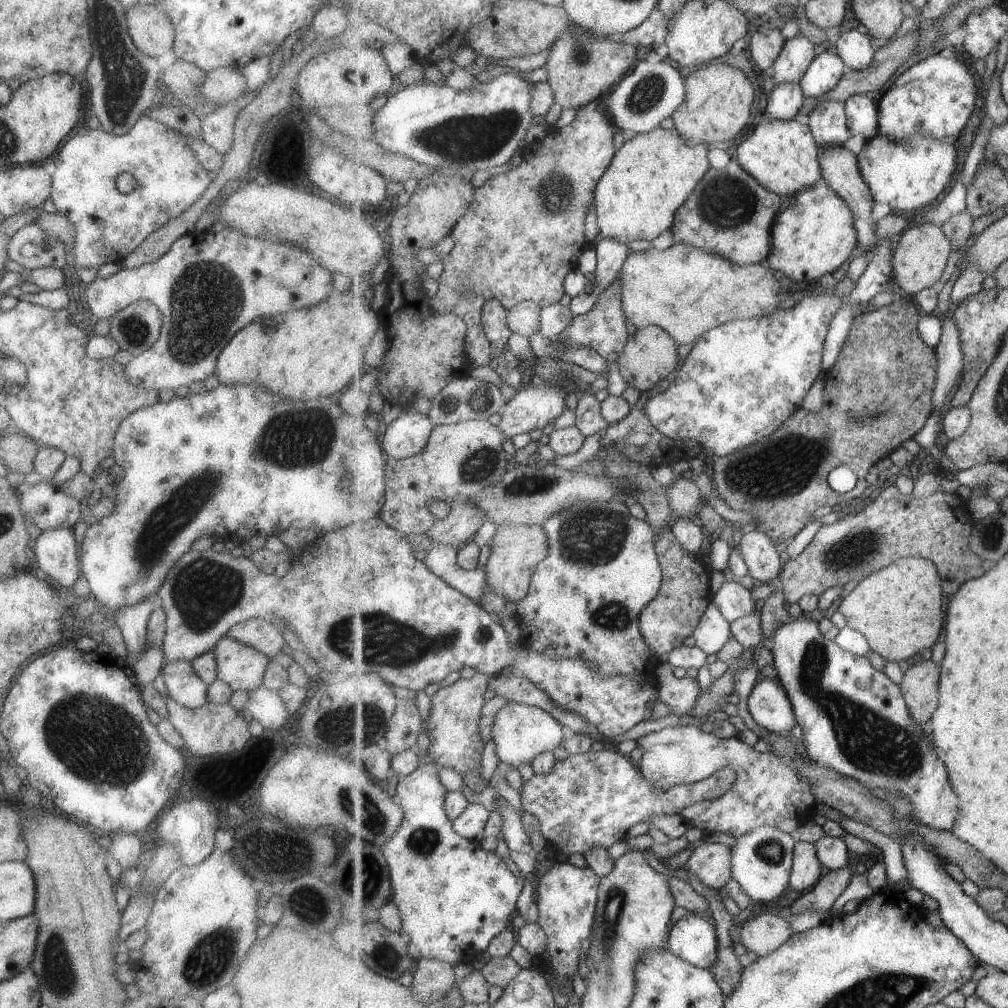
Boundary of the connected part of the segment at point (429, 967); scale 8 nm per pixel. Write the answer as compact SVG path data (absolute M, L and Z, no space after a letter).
M421 957L412 987L427 1006L445 998L458 986L454 966L440 959Z

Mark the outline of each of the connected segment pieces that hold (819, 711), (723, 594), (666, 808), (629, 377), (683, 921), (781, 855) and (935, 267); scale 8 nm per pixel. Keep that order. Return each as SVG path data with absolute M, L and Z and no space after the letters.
M798 618L798 620L793 621L792 623L786 623L777 630L771 646L775 659L774 665L778 670L782 684L784 684L789 692L789 697L793 702L798 723L803 729L804 744L808 750L810 758L825 767L830 767L831 769L844 773L850 778L863 782L869 789L874 790L874 788L882 788L885 789L886 792L890 792L891 790L892 793L903 795L906 799L912 801L915 808L915 814L924 825L930 825L941 831L954 832L957 827L957 820L960 818L962 812L960 795L956 792L955 786L953 785L953 780L949 775L949 768L946 766L945 761L941 759L941 756L937 751L938 746L934 744L933 736L926 734L924 728L922 728L922 723L914 718L913 712L910 710L908 701L906 700L902 684L896 684L890 676L886 675L885 671L882 672L882 670L878 670L874 664L870 663L870 658L854 654L853 652L848 652L838 644L837 640L833 641L826 638L826 636L822 634L822 630L820 630L818 623L819 621L806 618Z
M736 581L725 582L717 592L715 602L731 623L735 623L742 617L753 615L758 606L752 594L752 588L745 588Z
M601 750L590 751L579 755L570 755L565 760L559 760L557 767L549 775L538 775L529 782L523 790L522 802L528 813L538 815L543 824L543 831L549 842L553 842L563 853L586 854L594 847L614 846L616 842L626 839L630 828L640 824L643 820L650 820L658 814L680 814L685 808L703 801L713 801L724 796L739 779L738 771L734 767L726 767L692 784L683 784L664 790L650 781L630 756L621 753Z
M650 325L645 329L633 330L626 350L622 353L619 365L624 378L630 386L641 392L652 390L661 380L668 378L674 370L679 370L681 352L677 340L658 325Z
M688 912L673 925L670 949L694 966L713 970L721 956L720 936L712 919Z
M766 825L754 829L733 848L733 878L742 886L742 890L758 902L774 902L784 892L791 891L791 878L797 850L796 838L781 830L780 826Z
M934 223L912 224L897 242L897 250L893 256L895 266L895 284L902 294L913 297L924 288L937 287L938 280L944 276L944 270L950 262L953 247L951 238L944 228Z

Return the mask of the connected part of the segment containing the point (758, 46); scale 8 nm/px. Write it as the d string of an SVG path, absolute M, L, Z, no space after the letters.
M766 24L751 37L753 60L764 70L772 68L785 51L787 41L782 29L770 29Z

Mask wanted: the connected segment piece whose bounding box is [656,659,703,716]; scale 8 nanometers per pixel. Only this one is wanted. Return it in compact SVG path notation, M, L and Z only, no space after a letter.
M659 659L660 666L656 671L656 678L659 680L659 698L672 707L677 716L693 715L697 707L695 702L702 696L702 684L697 679L692 679L687 674L682 678L676 678L675 666Z

